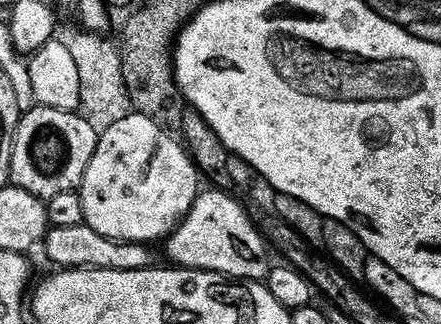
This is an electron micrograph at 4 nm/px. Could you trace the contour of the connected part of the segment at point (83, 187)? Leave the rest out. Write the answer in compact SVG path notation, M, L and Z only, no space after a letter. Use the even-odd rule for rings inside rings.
M132 111L125 115L125 119L117 119L113 127L98 134L95 150L77 190L83 208L83 220L93 227L93 231L101 231L101 235L114 241L144 243L155 243L158 237L166 238L174 231L199 193L201 177L186 148L167 133L170 132L153 119Z

